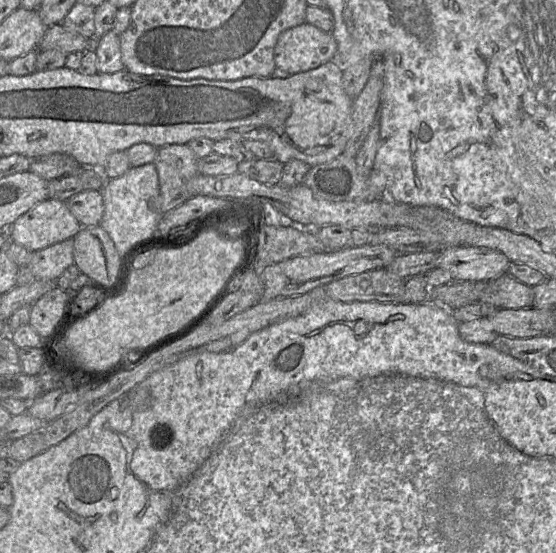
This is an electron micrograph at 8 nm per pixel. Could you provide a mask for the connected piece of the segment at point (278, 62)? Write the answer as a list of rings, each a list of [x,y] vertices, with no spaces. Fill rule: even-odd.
[[[306,22],[280,34],[274,48],[274,61],[276,68],[296,74],[333,60],[337,51],[332,33]]]

